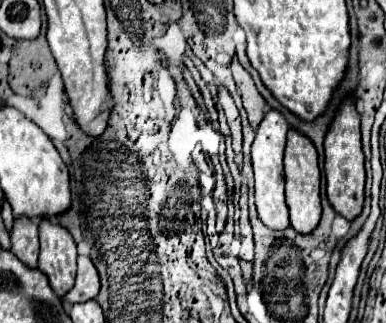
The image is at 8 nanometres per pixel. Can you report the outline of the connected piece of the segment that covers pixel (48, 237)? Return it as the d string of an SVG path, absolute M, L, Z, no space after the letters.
M51 220L39 222L41 254L39 270L47 276L53 292L63 298L75 284L77 274L77 248L73 236Z

